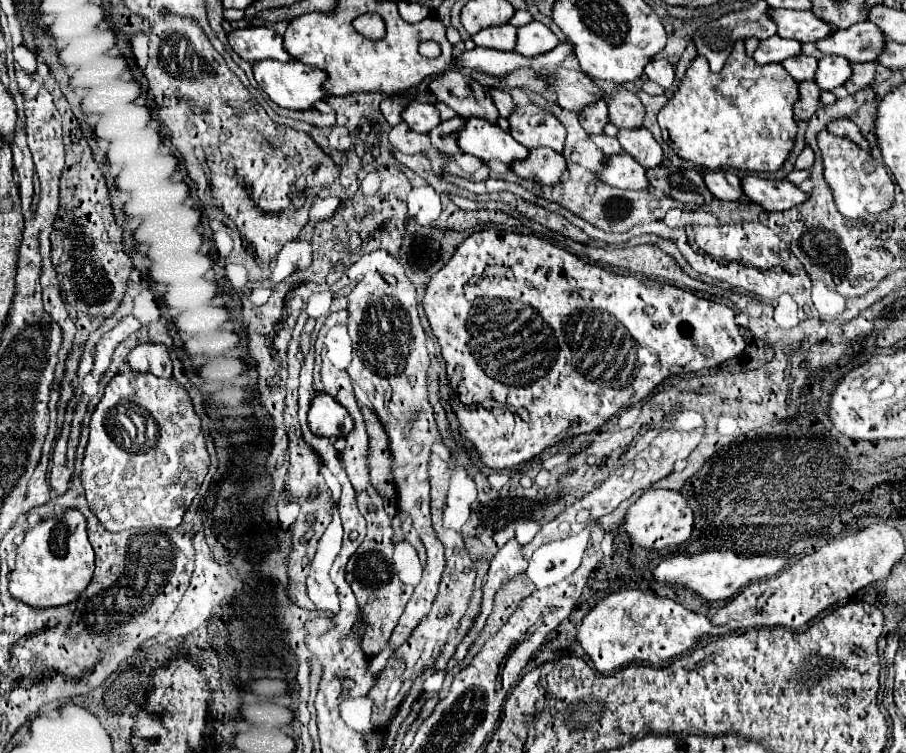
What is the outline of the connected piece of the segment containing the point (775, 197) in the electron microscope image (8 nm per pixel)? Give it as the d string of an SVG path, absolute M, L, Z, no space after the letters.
M745 175L741 179L741 189L747 199L761 205L767 211L785 211L801 205L807 197L805 191L789 183L787 179L763 179L757 175Z

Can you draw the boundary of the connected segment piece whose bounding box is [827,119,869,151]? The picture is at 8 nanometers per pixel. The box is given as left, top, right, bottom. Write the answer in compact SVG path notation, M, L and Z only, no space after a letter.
M835 119L835 121L831 121L831 123L827 125L827 129L829 129L829 133L833 133L833 135L837 135L837 137L845 137L845 139L849 139L849 141L861 145L861 149L869 151L869 145L867 145L865 137L861 135L859 127L857 127L851 119Z

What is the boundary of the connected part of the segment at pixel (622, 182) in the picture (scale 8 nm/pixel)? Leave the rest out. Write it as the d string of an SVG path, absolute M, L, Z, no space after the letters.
M619 153L605 159L605 165L601 171L595 173L599 181L619 187L619 189L647 189L649 183L645 181L645 169L629 157L629 153Z

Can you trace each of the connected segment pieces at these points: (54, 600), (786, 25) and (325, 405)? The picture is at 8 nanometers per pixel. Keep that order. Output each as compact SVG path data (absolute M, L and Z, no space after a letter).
M67 509L63 515L49 517L35 527L31 527L25 533L23 543L17 547L17 559L15 567L9 577L9 593L17 597L19 601L25 601L27 605L37 605L37 607L59 607L77 601L81 591L89 585L91 575L93 575L93 547L87 539L87 529L85 529L85 517L79 509Z
M767 9L767 15L777 25L777 35L783 39L795 39L795 41L819 41L821 37L827 37L831 33L829 25L817 17L813 17L811 11L791 11L791 9Z
M317 393L313 397L307 413L307 423L313 435L329 439L347 437L353 431L353 419L343 405L329 397L329 393Z

